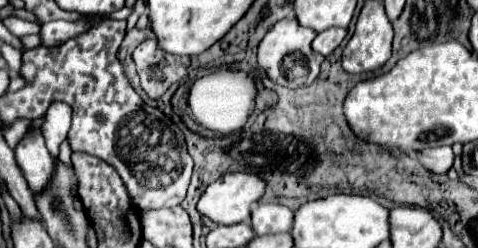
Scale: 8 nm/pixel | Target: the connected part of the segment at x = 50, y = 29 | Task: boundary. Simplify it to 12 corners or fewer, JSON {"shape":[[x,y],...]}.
{"shape":[[48,21],[40,45],[54,47],[88,29],[80,21]]}

